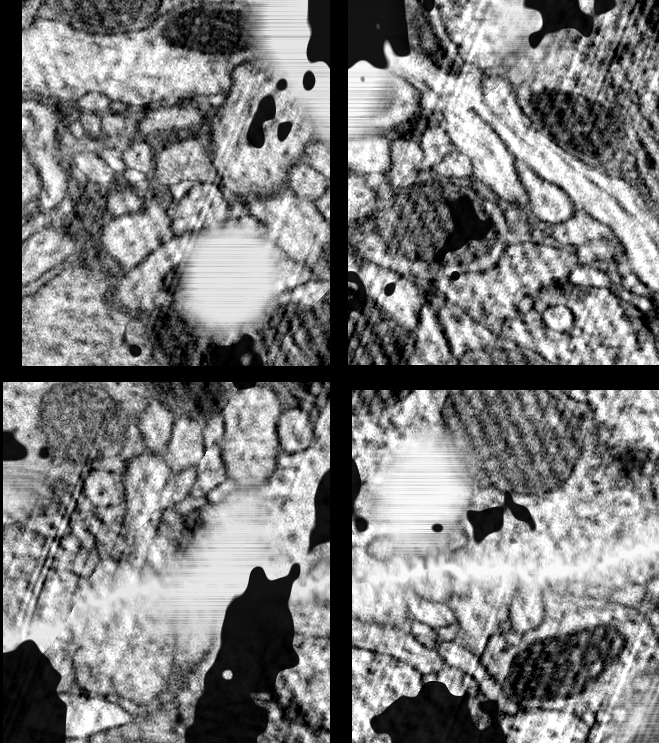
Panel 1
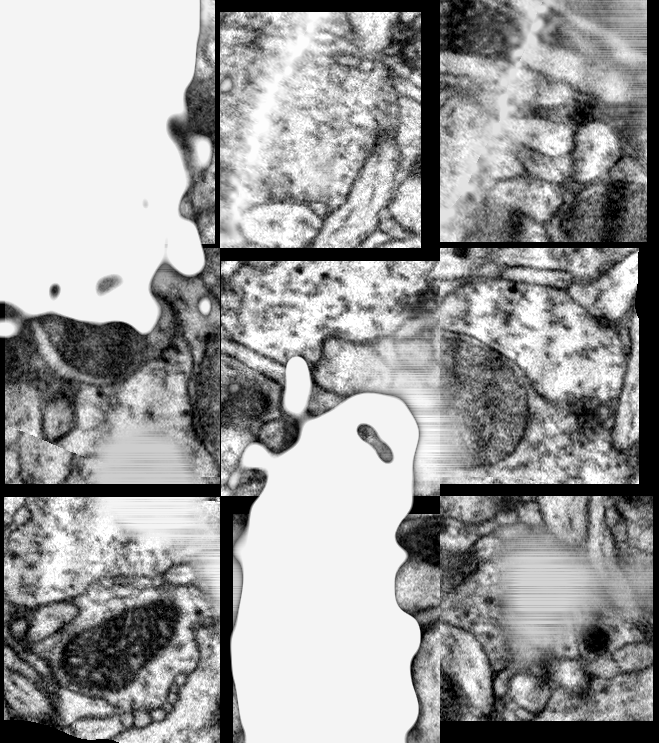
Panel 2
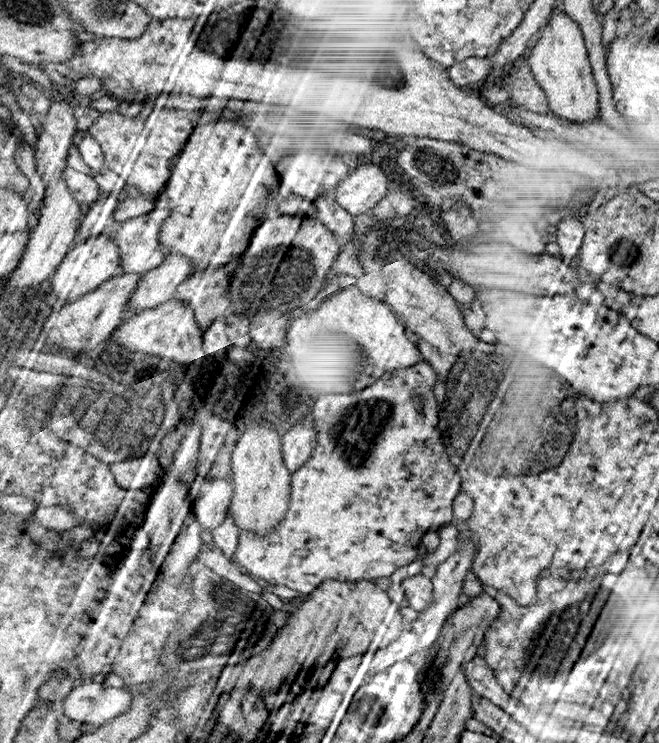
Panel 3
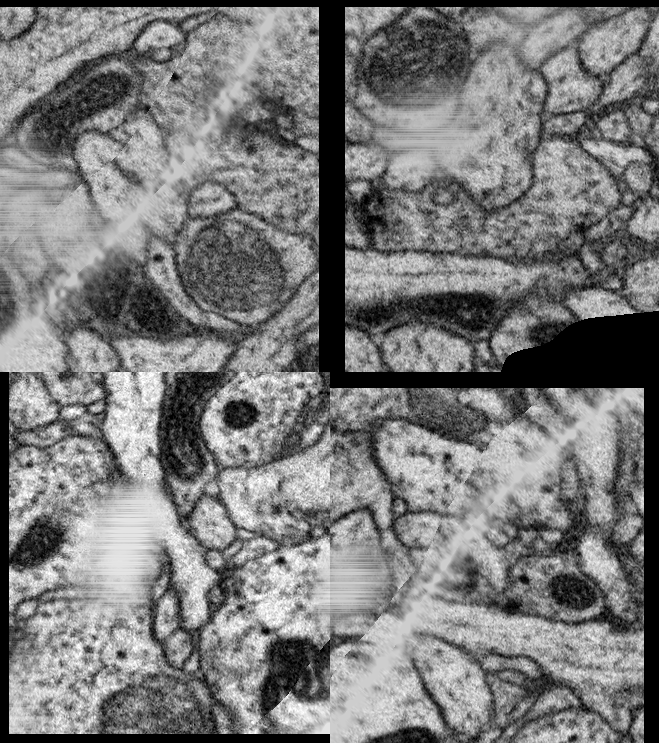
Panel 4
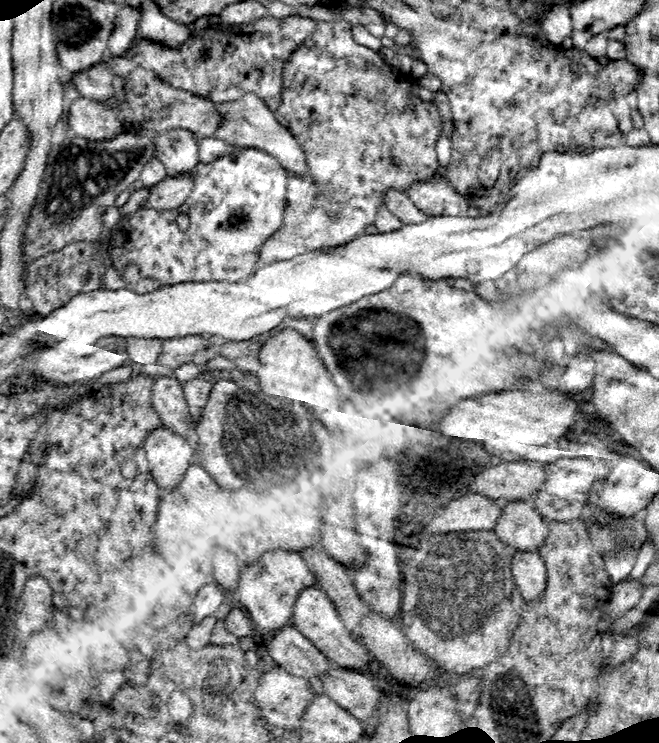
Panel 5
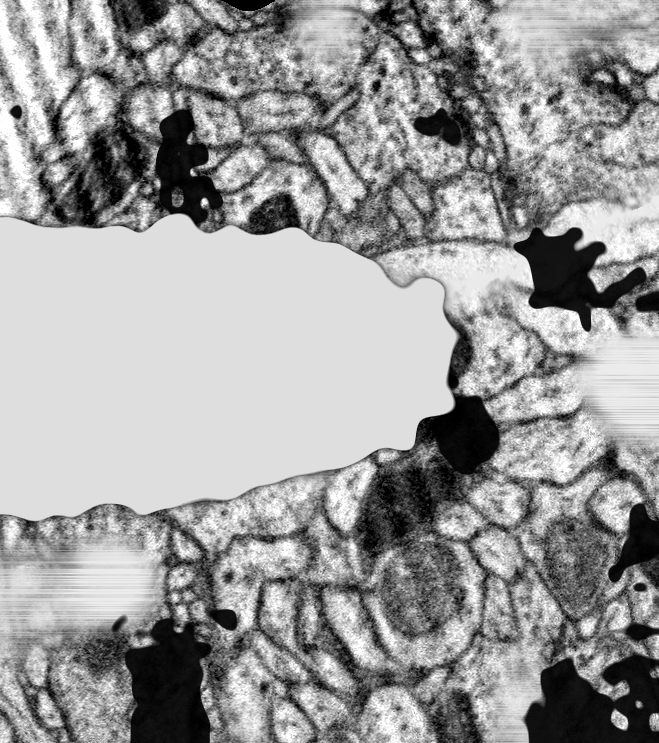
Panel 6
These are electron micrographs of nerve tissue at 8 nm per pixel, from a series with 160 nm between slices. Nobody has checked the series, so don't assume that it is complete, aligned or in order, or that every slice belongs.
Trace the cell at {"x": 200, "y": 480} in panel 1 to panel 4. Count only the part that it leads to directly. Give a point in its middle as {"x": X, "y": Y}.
{"x": 118, "y": 198}

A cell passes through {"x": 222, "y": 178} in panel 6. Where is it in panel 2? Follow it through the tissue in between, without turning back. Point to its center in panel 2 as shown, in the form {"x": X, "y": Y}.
{"x": 460, "y": 654}

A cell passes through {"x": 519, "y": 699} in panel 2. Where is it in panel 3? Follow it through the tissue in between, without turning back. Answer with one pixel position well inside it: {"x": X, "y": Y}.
{"x": 571, "y": 232}

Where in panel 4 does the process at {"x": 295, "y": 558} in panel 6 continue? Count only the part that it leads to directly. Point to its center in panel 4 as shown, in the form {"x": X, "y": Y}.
{"x": 569, "y": 89}

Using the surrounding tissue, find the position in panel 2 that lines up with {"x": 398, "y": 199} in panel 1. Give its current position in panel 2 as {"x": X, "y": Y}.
{"x": 576, "y": 200}

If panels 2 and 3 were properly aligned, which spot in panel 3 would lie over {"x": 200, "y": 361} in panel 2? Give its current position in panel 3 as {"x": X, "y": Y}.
{"x": 448, "y": 374}

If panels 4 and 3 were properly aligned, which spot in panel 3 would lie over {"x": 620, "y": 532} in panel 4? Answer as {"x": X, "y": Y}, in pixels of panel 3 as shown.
{"x": 379, "y": 220}

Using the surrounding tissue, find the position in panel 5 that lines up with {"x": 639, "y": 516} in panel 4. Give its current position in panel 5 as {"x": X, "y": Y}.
{"x": 143, "y": 352}

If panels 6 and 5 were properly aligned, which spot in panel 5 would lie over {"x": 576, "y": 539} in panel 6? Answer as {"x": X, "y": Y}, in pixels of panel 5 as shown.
{"x": 613, "y": 515}

